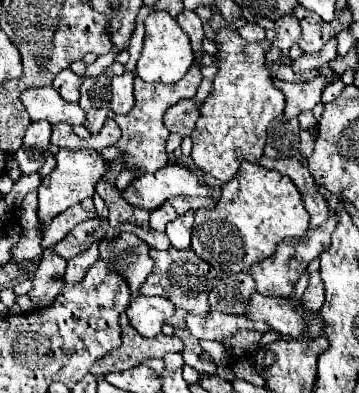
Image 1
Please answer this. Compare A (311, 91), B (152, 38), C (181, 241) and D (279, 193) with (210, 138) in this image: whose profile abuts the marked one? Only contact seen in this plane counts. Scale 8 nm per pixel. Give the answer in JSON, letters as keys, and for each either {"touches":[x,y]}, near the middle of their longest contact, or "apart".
{"A":{"touches":[283,95]},"B":"apart","C":"apart","D":{"touches":[238,169]}}

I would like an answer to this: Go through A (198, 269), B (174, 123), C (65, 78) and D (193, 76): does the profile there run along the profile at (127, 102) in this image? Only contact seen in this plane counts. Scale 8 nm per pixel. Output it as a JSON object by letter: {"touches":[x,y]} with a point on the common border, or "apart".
{"A":"apart","B":"apart","C":"apart","D":{"touches":[134,98]}}

